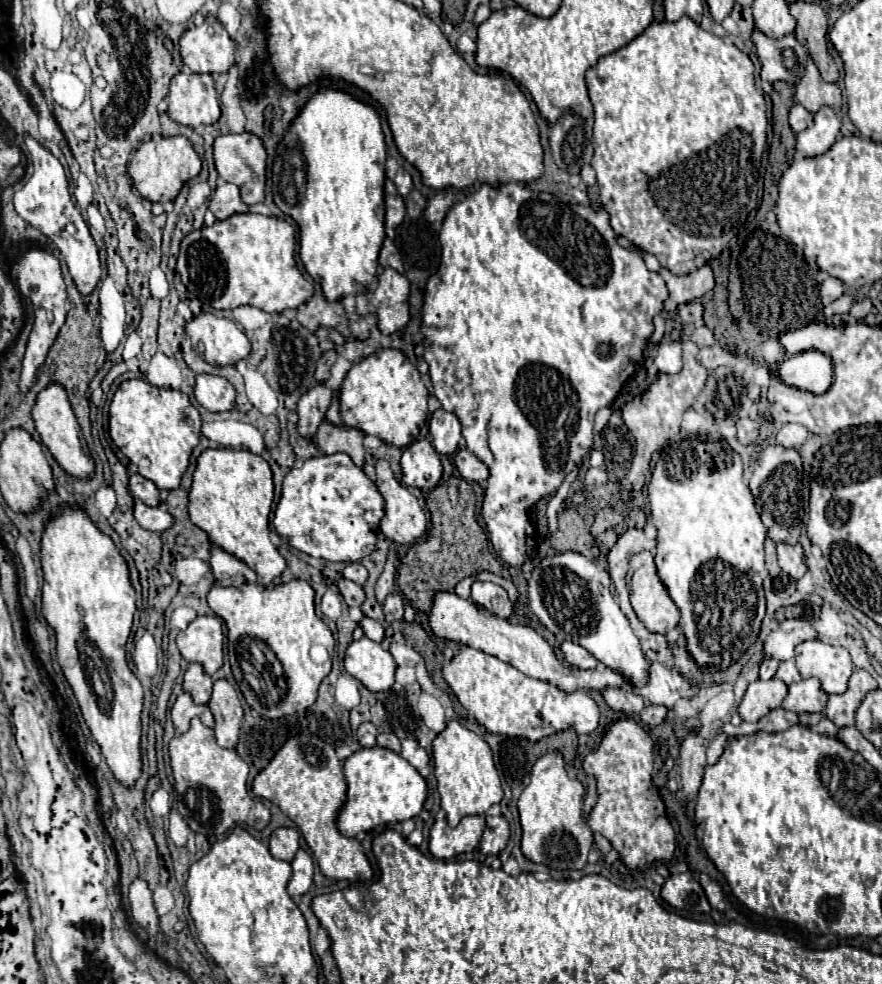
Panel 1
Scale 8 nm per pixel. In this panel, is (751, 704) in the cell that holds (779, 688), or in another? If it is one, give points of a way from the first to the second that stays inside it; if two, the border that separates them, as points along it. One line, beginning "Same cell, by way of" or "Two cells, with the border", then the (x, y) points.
Same cell, by way of (766, 693)

